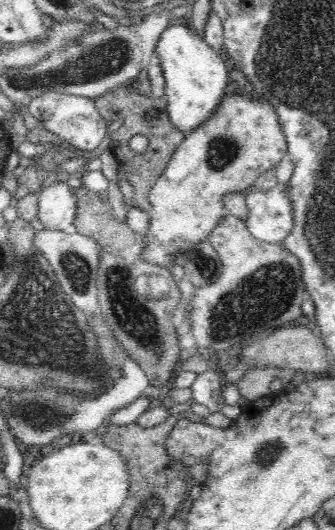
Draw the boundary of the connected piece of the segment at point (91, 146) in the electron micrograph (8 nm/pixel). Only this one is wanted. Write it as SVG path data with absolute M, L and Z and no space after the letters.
M54 92L45 96L33 97L33 100L28 104L28 111L37 121L43 123L46 128L52 130L63 141L76 146L86 153L93 152L95 148L99 148L99 144L105 138L107 129L105 119L97 111L95 101L90 98Z

